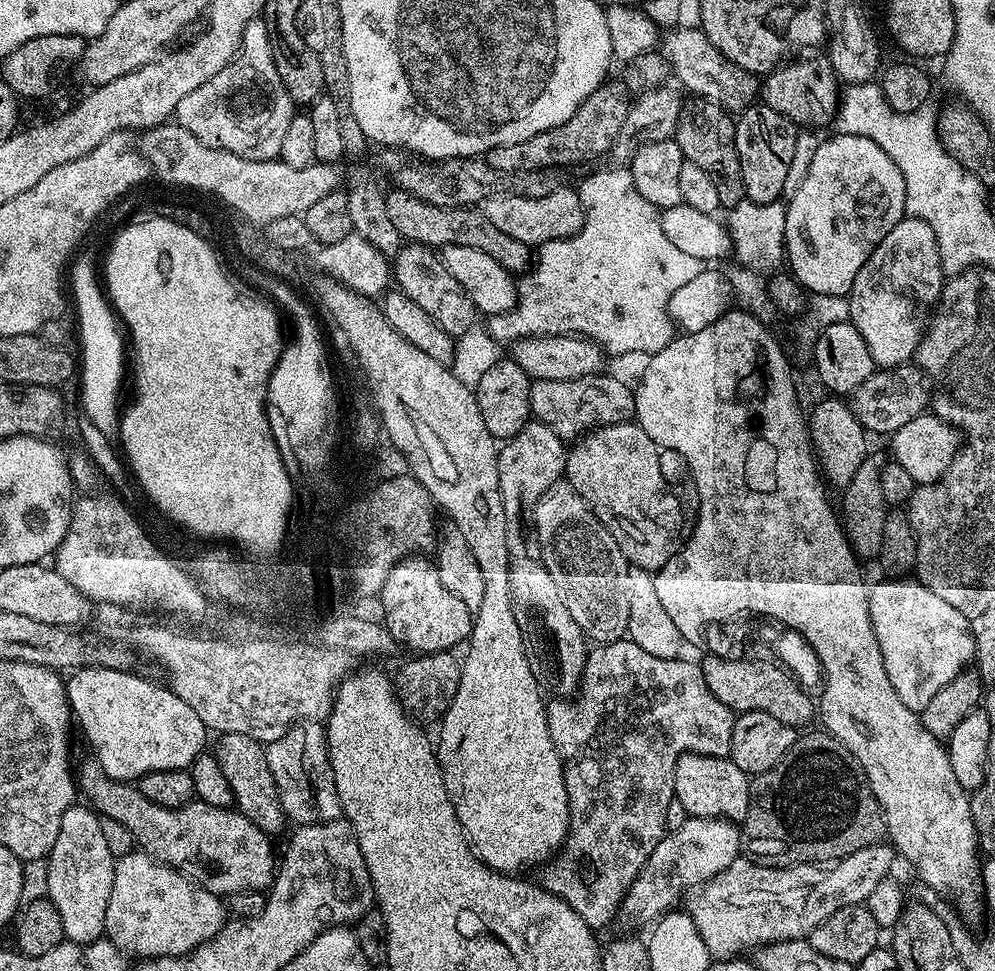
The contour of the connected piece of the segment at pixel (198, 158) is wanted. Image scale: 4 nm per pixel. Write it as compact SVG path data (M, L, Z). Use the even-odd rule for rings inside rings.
M175 122L157 124L156 127L147 129L144 133L147 137L147 140L144 140L144 151L148 156L152 156L151 165L156 164L156 168L159 169L162 176L167 177L168 180L179 180L186 184L200 185L202 188L215 189L218 193L223 193L224 199L232 201L237 208L243 208L248 216L252 216L252 222L256 219L264 226L278 218L286 218L287 215L303 217L304 212L310 210L310 206L314 206L314 202L318 202L318 198L337 191L342 184L342 176L340 180L339 167L336 164L317 162L310 166L295 168L279 158L247 160L238 154L230 154L222 149L214 153L210 146L206 146L206 142L198 142L198 138L194 138L194 134L181 132Z

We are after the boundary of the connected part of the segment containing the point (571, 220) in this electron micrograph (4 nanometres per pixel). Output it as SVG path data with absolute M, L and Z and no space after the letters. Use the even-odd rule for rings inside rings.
M553 187L550 194L542 198L518 198L517 196L491 196L482 205L482 211L502 234L518 238L518 242L529 246L539 246L551 240L570 238L578 234L584 225L584 207L580 201L579 191L575 187Z

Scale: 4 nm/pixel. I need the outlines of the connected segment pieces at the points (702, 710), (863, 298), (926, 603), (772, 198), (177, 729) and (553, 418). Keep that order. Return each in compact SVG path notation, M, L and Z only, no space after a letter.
M627 638L593 647L588 653L578 695L575 698L549 699L546 711L549 715L548 725L552 740L556 744L560 761L564 764L564 781L570 806L570 818L568 819L568 837L564 839L564 845L560 847L555 859L543 869L545 872L542 884L555 896L562 897L576 911L578 918L582 918L582 922L586 922L586 926L590 926L594 930L601 930L600 928L606 927L612 919L617 919L624 895L628 893L630 886L638 878L642 866L646 866L650 854L654 854L654 846L658 846L658 842L662 842L662 838L666 835L666 806L670 806L670 802L675 799L674 770L677 768L678 758L688 752L694 753L695 756L729 757L732 751L733 728L737 715L710 692L697 661L690 662L688 658L657 658Z
M905 215L904 219L898 222L898 226L894 226L894 230L890 230L890 234L886 234L886 238L882 238L882 242L878 242L878 246L870 254L870 258L866 258L862 270L858 270L858 278L854 278L852 289L848 291L846 297L848 302L848 320L856 327L858 334L862 334L862 338L866 338L866 346L870 346L870 354L877 369L897 368L900 364L909 363L915 357L916 348L920 345L920 340L926 331L926 321L936 305L940 303L940 291L944 289L945 283L944 267L940 261L940 251L938 250L938 242L934 238L934 230L930 230L930 226L926 226L926 222L922 222L913 216Z
M883 578L871 585L868 593L870 606L870 622L874 626L874 634L878 638L878 650L882 650L882 662L886 666L886 678L890 678L890 686L894 686L894 694L902 698L902 703L917 714L926 707L930 698L946 686L946 682L954 682L960 672L965 671L976 659L976 643L972 632L972 620L962 610L954 610L950 602L938 598L934 590L921 584L916 578Z
M763 102L753 103L739 113L740 120L734 125L738 162L744 183L744 195L754 203L774 203L784 196L786 174L790 162L794 162L794 142L797 125L778 114Z
M78 668L66 680L68 707L72 709L75 723L80 723L80 728L92 747L91 755L111 780L136 782L154 770L187 769L205 751L206 729L202 718L198 718L198 714L194 714L194 710L190 710L190 706L186 706L186 702L182 702L182 698L178 698L178 694L174 694L171 688L163 683L151 684L136 675L135 671Z
M608 375L587 376L577 380L532 380L532 389L530 390L532 416L539 423L550 426L550 430L554 430L554 434L558 434L565 442L575 441L578 434L585 430L598 428L605 424L629 423L636 415L636 398L633 389L627 388L618 377Z

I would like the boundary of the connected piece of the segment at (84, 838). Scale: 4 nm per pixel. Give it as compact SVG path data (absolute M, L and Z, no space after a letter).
M80 802L73 804L66 814L62 814L58 838L46 857L46 896L62 917L65 941L73 944L89 944L104 936L106 906L110 906L110 890L114 890L116 860L106 846L100 822L101 817L91 807Z

